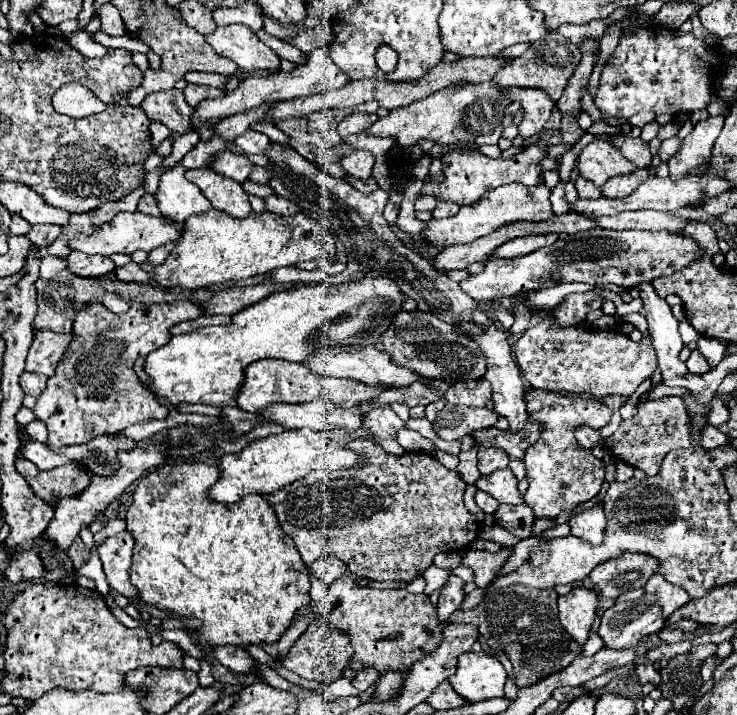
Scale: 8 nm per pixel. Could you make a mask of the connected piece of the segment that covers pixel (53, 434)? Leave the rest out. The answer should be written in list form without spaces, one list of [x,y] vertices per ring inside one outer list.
[[[98,300],[86,302],[74,318],[74,340],[34,406],[36,418],[48,426],[48,446],[58,450],[68,444],[84,444],[100,434],[116,434],[148,418],[166,418],[168,408],[160,406],[154,394],[142,386],[134,362],[164,346],[172,338],[172,326],[198,316],[202,316],[200,306],[192,306],[192,302],[130,302],[128,312],[122,314],[110,312]]]

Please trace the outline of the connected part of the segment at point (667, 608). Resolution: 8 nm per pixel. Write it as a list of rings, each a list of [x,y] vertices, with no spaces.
[[[652,576],[646,586],[644,586],[644,592],[646,594],[654,594],[656,600],[660,602],[660,608],[662,608],[662,616],[664,620],[674,612],[678,610],[680,606],[684,606],[686,602],[690,602],[690,596],[686,594],[686,590],[682,590],[680,586],[674,586],[670,582],[666,582],[662,576]]]

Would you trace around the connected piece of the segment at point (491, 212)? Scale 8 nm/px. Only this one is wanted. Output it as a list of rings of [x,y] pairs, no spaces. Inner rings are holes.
[[[540,180],[536,186],[524,186],[524,184],[512,182],[512,184],[490,190],[478,202],[460,208],[460,212],[452,218],[444,218],[444,220],[434,220],[432,218],[428,222],[428,226],[424,228],[422,236],[426,240],[434,242],[436,246],[452,246],[452,244],[468,244],[468,242],[476,240],[480,236],[488,236],[508,222],[518,222],[518,220],[542,222],[546,218],[554,216],[548,196],[550,196],[550,188],[546,186],[544,180]]]

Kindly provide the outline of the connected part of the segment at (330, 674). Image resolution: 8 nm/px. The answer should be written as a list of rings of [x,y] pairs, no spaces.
[[[312,622],[306,628],[306,632],[294,642],[294,646],[290,648],[290,652],[286,654],[286,658],[282,662],[286,664],[286,668],[296,672],[300,678],[330,684],[342,676],[342,668],[348,666],[348,660],[352,654],[354,654],[354,650],[350,646],[348,636],[344,636],[342,632],[338,632],[326,624]]]

